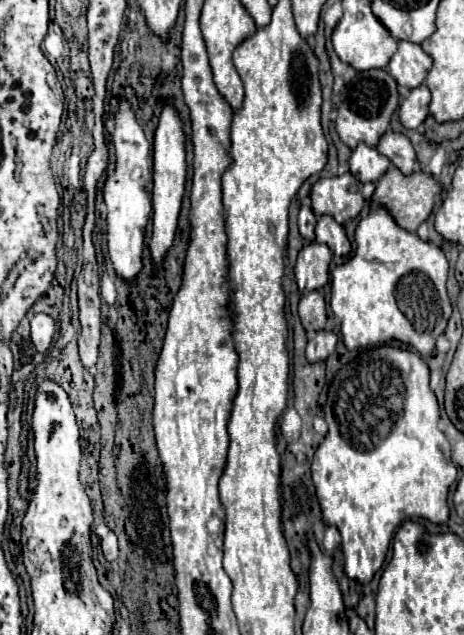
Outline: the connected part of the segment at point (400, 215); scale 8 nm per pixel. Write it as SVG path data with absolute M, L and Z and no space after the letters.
M390 167L378 181L376 185L376 191L372 195L372 203L374 205L380 205L384 207L396 221L398 227L414 233L418 229L418 225L422 221L428 219L428 215L432 213L432 207L434 207L434 197L438 195L440 191L440 185L434 177L418 171L418 173L412 173L412 175L402 175L396 167Z

